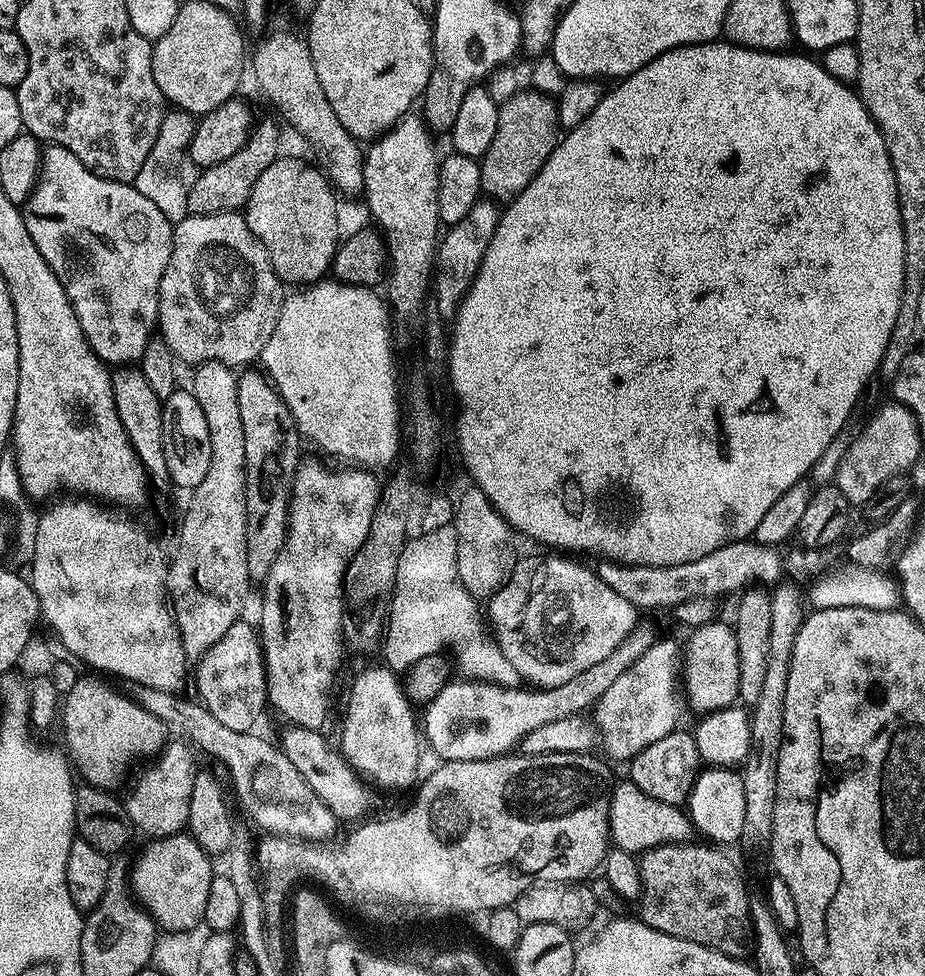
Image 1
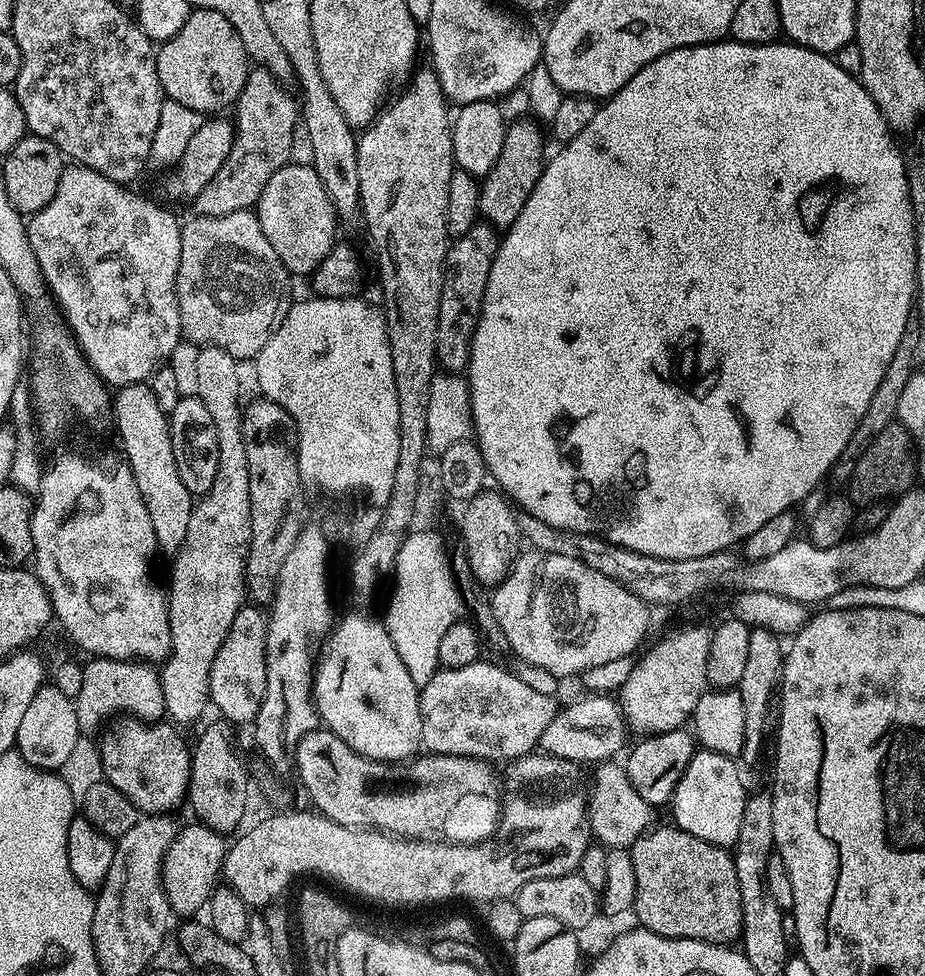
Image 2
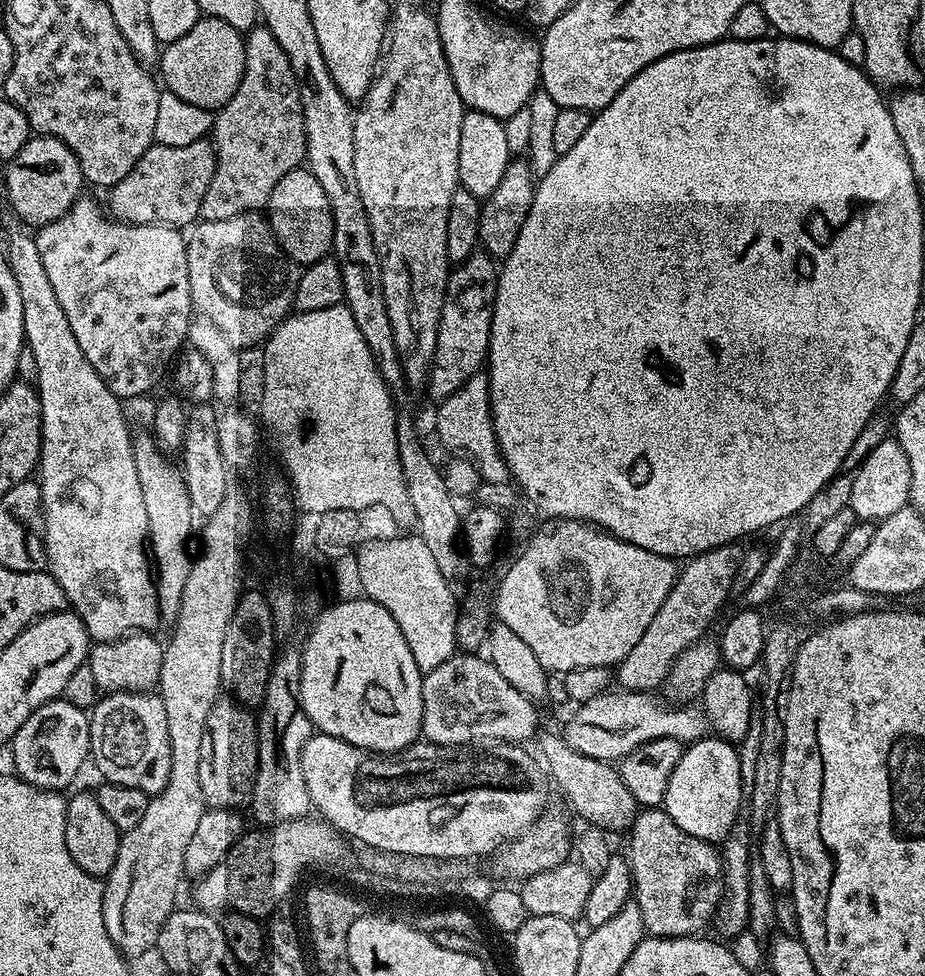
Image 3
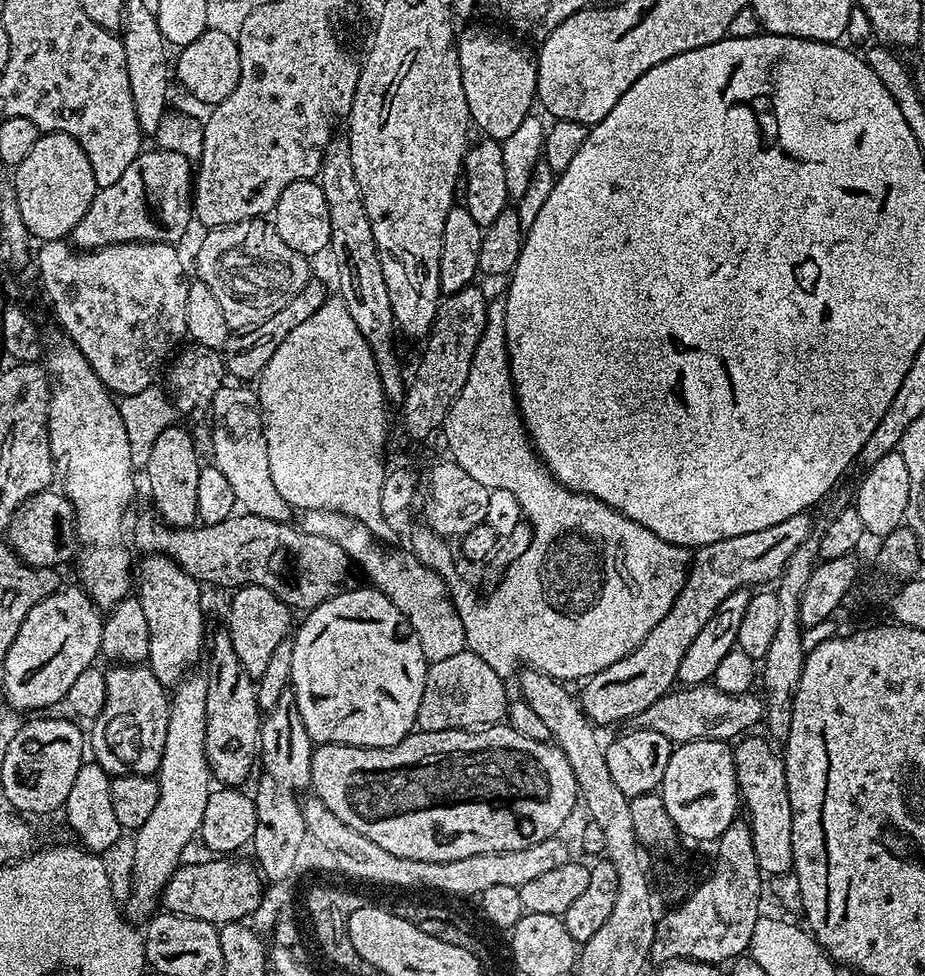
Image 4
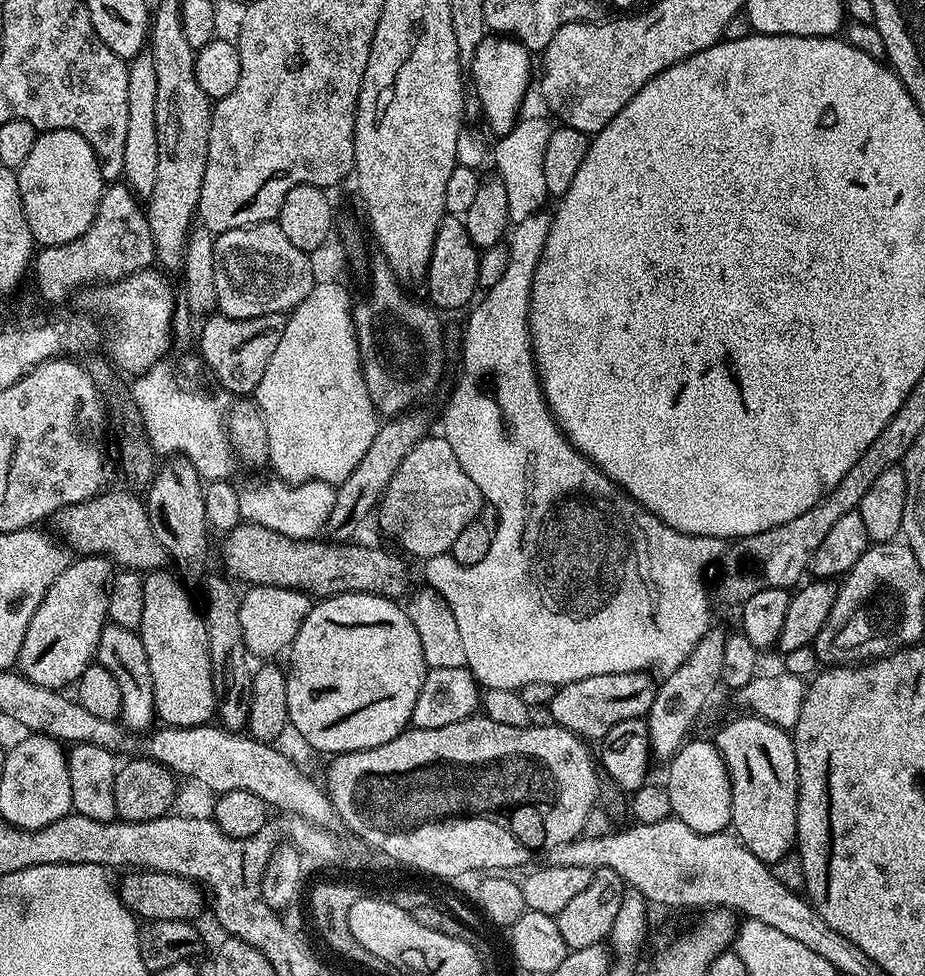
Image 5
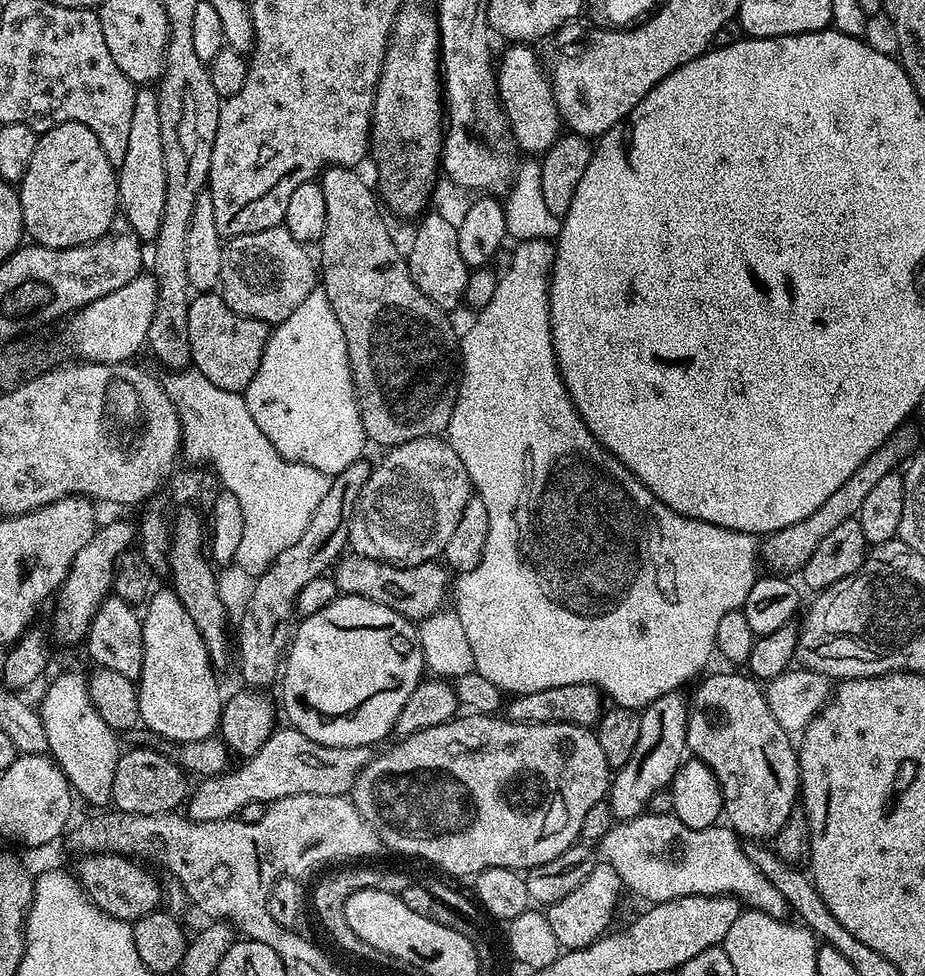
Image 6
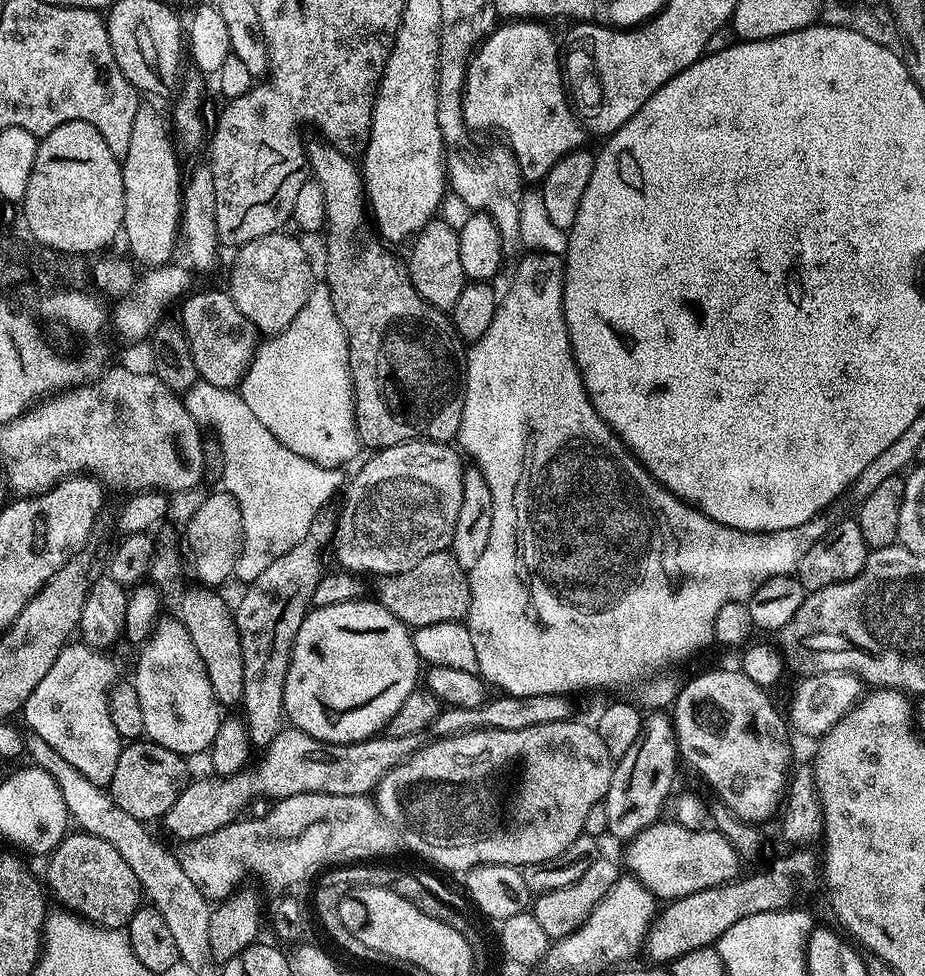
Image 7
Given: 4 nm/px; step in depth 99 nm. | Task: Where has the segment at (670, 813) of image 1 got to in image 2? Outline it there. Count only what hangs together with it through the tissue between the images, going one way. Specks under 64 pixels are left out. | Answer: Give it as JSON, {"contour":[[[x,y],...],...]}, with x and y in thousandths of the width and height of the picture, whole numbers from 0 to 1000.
{"contour":[[[650,781],[643,784],[644,796],[636,811],[637,849],[643,860],[654,868],[682,868],[690,858],[696,856],[704,844],[706,827],[698,822],[675,792],[674,786],[666,781]]]}

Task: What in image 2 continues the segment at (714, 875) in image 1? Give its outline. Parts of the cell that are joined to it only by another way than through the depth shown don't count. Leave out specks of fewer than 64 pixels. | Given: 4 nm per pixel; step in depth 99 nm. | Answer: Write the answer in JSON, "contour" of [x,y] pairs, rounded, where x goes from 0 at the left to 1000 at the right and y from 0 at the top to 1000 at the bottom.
{"contour":[[[706,847],[689,859],[681,868],[685,895],[690,900],[688,909],[688,929],[691,950],[730,963],[758,963],[764,967],[790,968],[800,963],[802,949],[802,920],[798,912],[798,895],[794,891],[791,873],[775,865],[759,863],[750,855],[738,852],[735,848]]]}

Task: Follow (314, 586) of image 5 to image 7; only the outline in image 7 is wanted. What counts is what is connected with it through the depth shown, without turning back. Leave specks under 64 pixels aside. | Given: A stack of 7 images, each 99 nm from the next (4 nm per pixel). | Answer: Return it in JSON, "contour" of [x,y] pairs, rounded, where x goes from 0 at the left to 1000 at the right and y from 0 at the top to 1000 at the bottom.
{"contour":[[[488,565],[465,568],[456,572],[456,576],[448,580],[448,584],[439,584],[425,590],[412,590],[409,598],[411,598],[411,611],[409,610],[411,620],[422,625],[422,629],[426,629],[426,633],[430,633],[443,645],[456,641],[474,641],[474,637],[501,636],[509,623],[510,609],[506,599],[506,586],[497,579],[495,572],[489,570]]]}

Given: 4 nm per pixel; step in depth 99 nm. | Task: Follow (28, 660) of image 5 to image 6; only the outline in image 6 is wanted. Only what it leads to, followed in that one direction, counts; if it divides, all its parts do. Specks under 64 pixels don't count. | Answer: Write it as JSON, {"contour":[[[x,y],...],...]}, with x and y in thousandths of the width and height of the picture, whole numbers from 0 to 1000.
{"contour":[[[123,533],[114,538],[111,536],[105,542],[102,551],[84,564],[72,592],[69,593],[61,611],[64,624],[58,631],[58,648],[63,655],[80,660],[84,657],[88,659],[94,653],[102,629],[114,612],[120,608],[126,573],[132,567],[139,565],[148,549],[149,541],[144,534],[142,536],[138,533]]]}

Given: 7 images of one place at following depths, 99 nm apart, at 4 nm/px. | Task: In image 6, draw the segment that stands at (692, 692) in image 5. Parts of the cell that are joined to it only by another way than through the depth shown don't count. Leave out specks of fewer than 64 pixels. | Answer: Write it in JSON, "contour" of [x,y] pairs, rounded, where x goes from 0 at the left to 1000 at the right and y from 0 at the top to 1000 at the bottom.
{"contour":[[[734,708],[720,711],[692,730],[690,760],[685,763],[685,773],[681,773],[681,781],[677,781],[677,785],[665,788],[659,799],[659,825],[667,841],[697,835],[703,818],[725,804],[729,793],[739,782],[744,765],[742,744],[745,718],[741,714],[738,717],[735,712]]]}

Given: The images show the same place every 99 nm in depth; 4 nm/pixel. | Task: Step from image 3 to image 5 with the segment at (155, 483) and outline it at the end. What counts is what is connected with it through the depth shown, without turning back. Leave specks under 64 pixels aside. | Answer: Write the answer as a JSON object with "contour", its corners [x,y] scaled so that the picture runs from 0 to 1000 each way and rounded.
{"contour":[[[182,584],[156,590],[154,637],[149,647],[162,678],[169,738],[183,746],[209,746],[226,741],[235,728],[235,715],[224,664],[224,641],[217,624],[212,624],[202,605]]]}

